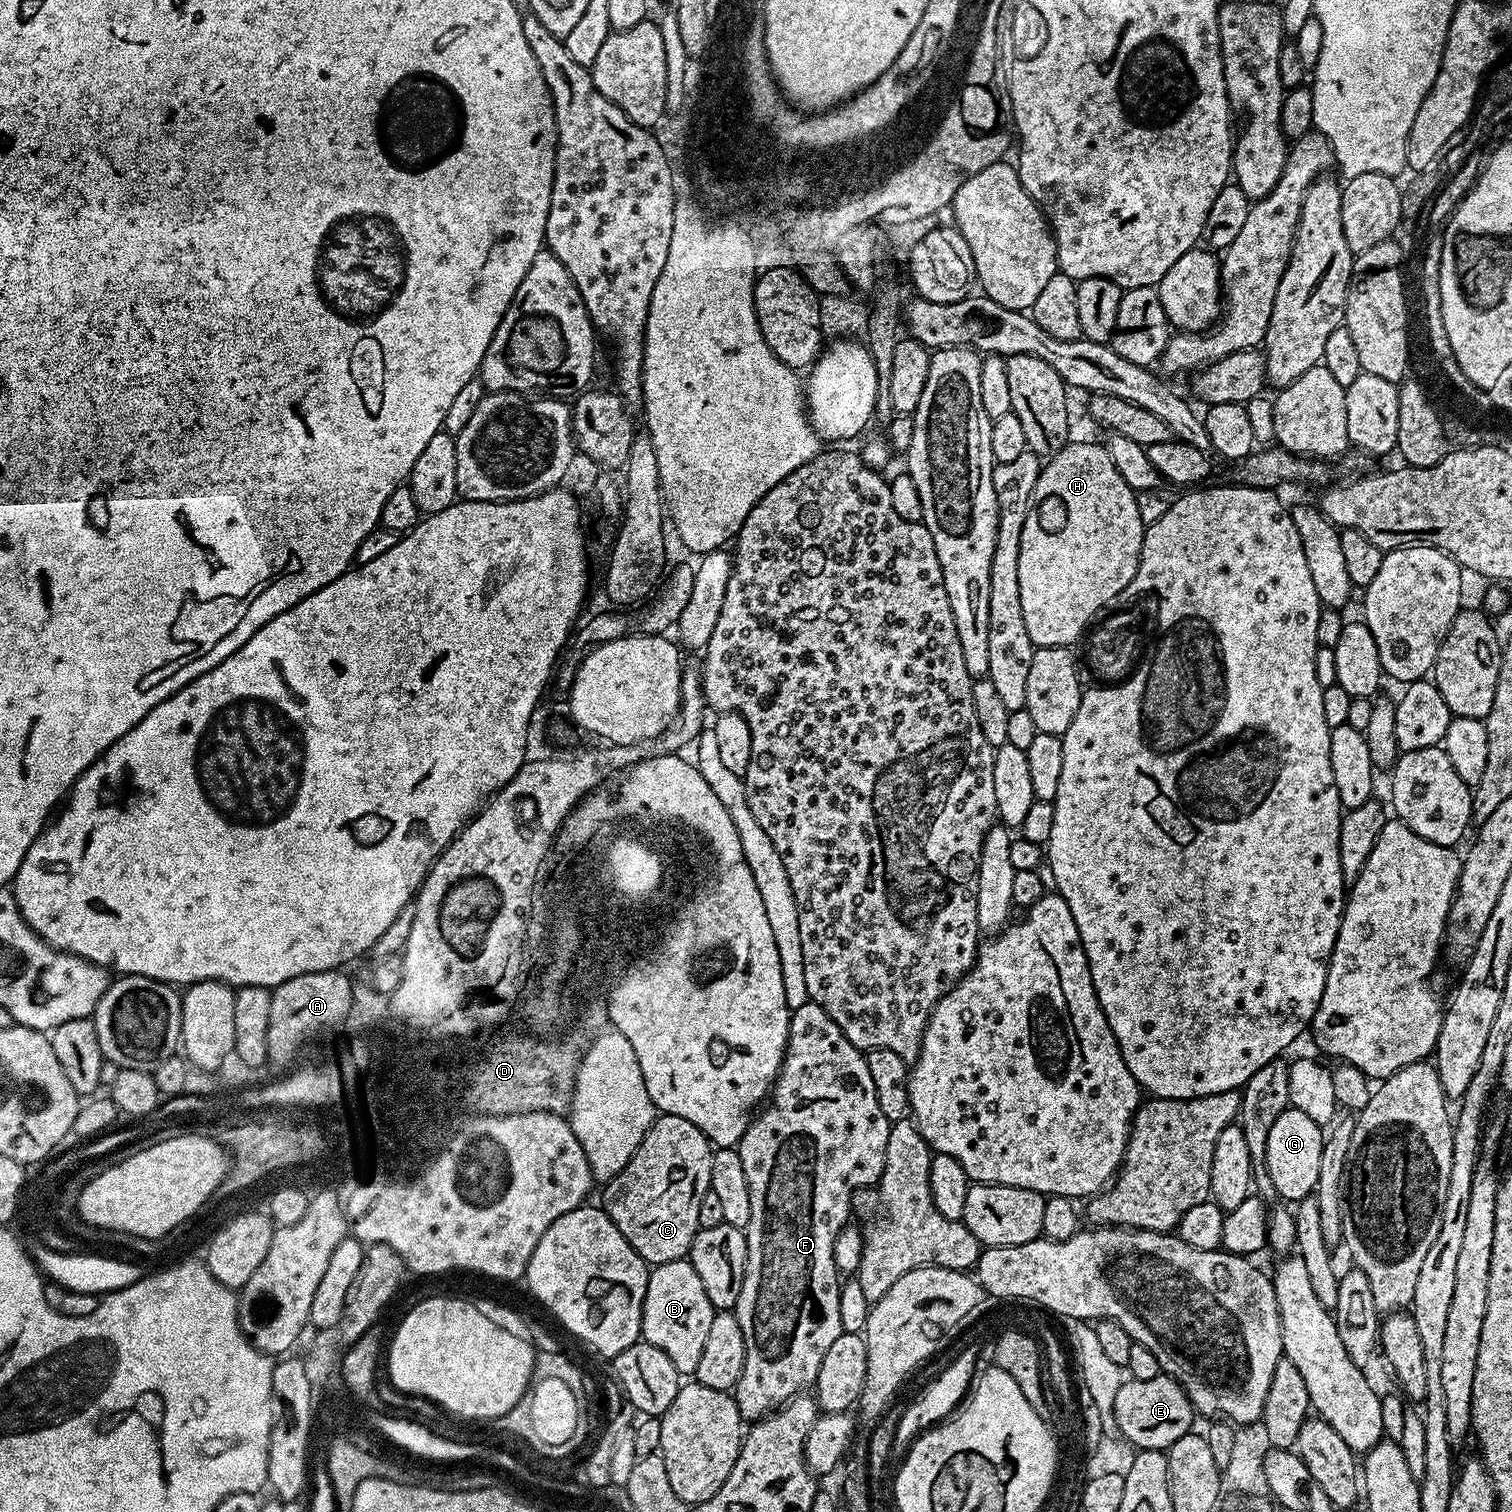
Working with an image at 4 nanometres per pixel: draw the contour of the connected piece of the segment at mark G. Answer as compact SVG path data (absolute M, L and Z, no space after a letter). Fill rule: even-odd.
M1289 1106L1285 1112L1278 1114L1266 1141L1266 1166L1277 1197L1280 1195L1284 1200L1299 1202L1315 1193L1325 1135L1325 1129L1316 1124L1314 1118L1302 1114L1302 1110Z

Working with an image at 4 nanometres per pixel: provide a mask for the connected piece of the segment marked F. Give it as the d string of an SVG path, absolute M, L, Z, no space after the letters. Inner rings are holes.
M811 1002L791 1009L788 1045L784 1051L784 1061L780 1063L780 1072L776 1075L776 1082L770 1089L770 1099L763 1105L763 1108L764 1113L761 1116L759 1113L753 1119L746 1134L742 1134L738 1145L742 1158L742 1170L746 1173L746 1186L750 1186L750 1222L746 1229L748 1237L746 1270L742 1282L742 1294L738 1294L738 1302L734 1309L738 1326L742 1326L742 1342L746 1342L746 1362L742 1370L742 1378L734 1389L740 1419L744 1422L763 1420L777 1408L793 1400L795 1396L807 1393L815 1385L818 1370L822 1366L822 1358L826 1358L826 1350L830 1350L830 1345L837 1340L841 1332L845 1331L844 1316L840 1313L840 1279L842 1276L834 1262L834 1242L838 1238L838 1234L843 1232L849 1223L854 1193L860 1191L861 1188L880 1183L880 1175L886 1162L886 1142L890 1139L892 1129L892 1124L886 1118L886 1114L882 1114L882 1106L878 1106L878 1094L874 1094L874 1082L870 1078L867 1055L852 1045L850 1038L846 1038L846 1034L842 1034L838 1022L834 1022L834 1018L830 1018L830 1014L826 1014L826 1010L822 1010L822 1006Z

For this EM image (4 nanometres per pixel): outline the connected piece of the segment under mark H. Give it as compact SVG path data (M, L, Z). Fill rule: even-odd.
M1070 442L1041 467L1040 477L1034 486L1032 505L1026 514L1026 526L1022 526L1022 550L1018 550L1018 594L1022 594L1022 619L1026 622L1026 634L1030 634L1032 643L1037 648L1066 648L1076 643L1085 635L1092 621L1097 619L1109 607L1108 604L1119 592L1130 588L1134 574L1140 565L1140 551L1144 545L1144 529L1146 519L1140 513L1137 493L1126 486L1126 478L1118 474L1118 466L1114 466L1114 458L1110 458L1107 447L1100 444L1076 444Z

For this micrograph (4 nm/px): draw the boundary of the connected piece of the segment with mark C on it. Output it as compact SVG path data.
M657 1115L653 1120L646 1138L634 1150L632 1157L626 1162L626 1166L616 1176L607 1181L604 1188L604 1212L622 1230L622 1238L630 1242L645 1264L655 1266L683 1260L688 1255L690 1246L694 1242L698 1226L698 1210L702 1206L702 1198L712 1186L712 1154L714 1145L711 1140L705 1138L702 1130L694 1126L694 1122L686 1122L686 1118L677 1116Z

